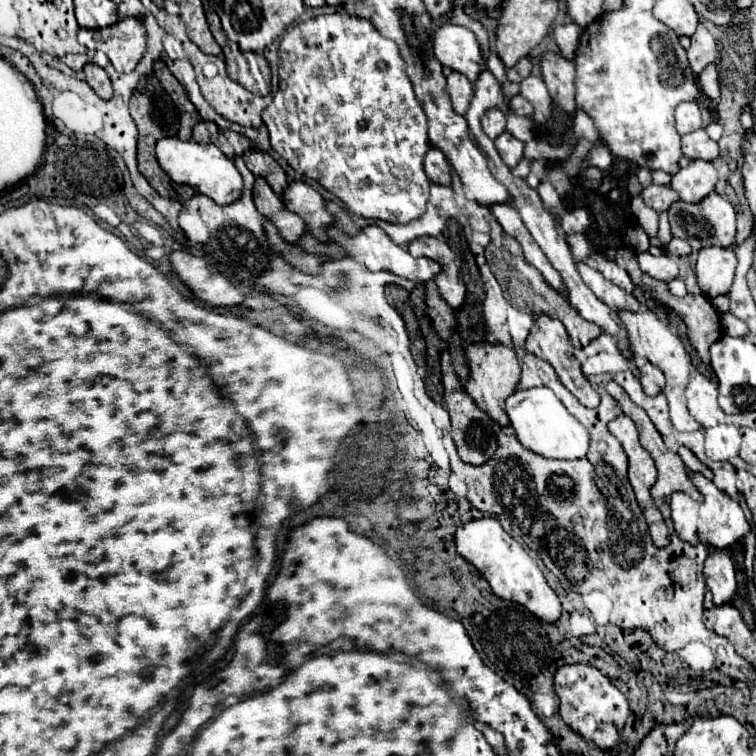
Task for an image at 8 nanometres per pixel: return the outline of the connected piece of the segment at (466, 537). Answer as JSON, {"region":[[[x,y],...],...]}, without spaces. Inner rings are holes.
{"region":[[[491,516],[481,518],[457,528],[455,544],[457,544],[457,552],[485,576],[485,580],[491,584],[493,592],[499,598],[525,606],[529,612],[533,612],[537,618],[545,620],[547,624],[553,624],[559,620],[561,602],[557,594],[549,588],[537,562],[525,552],[525,548],[513,536],[509,536],[501,528],[497,518],[491,518]]]}

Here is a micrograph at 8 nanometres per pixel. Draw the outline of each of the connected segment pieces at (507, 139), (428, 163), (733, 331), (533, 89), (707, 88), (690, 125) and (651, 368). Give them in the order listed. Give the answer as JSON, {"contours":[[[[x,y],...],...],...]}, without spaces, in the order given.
{"contours":[[[[503,132],[501,136],[495,138],[495,148],[509,168],[515,168],[523,158],[523,142],[509,132]]],[[[431,146],[429,152],[425,154],[423,162],[425,162],[425,172],[427,172],[431,182],[445,184],[445,186],[451,184],[451,168],[449,168],[449,162],[445,160],[445,156],[439,148]]],[[[731,312],[721,314],[721,326],[723,326],[725,334],[729,334],[729,336],[745,336],[749,332],[747,324],[743,320],[739,320],[737,316],[733,316]]],[[[527,76],[521,80],[519,94],[533,104],[533,122],[545,124],[551,116],[552,99],[541,76]]],[[[709,64],[709,68],[705,68],[699,74],[699,84],[711,100],[719,100],[719,80],[717,80],[717,66],[715,64]]],[[[681,102],[675,108],[675,122],[679,134],[689,134],[697,128],[701,128],[701,110],[693,102]]],[[[651,362],[643,364],[639,382],[641,382],[643,392],[647,396],[657,396],[665,388],[665,376],[663,376],[663,372],[655,364],[651,364]]]]}

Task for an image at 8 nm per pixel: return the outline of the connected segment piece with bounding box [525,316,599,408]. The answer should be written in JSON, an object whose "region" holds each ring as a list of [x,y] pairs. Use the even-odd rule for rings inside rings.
{"region":[[[537,316],[533,328],[531,328],[529,336],[527,336],[525,348],[527,348],[531,354],[535,354],[535,356],[547,360],[547,362],[555,368],[555,372],[557,372],[559,380],[565,384],[565,388],[567,388],[583,406],[587,406],[587,408],[597,408],[597,404],[599,404],[599,394],[593,390],[593,386],[589,384],[589,380],[583,376],[581,364],[579,364],[577,358],[573,356],[571,338],[569,338],[565,326],[561,324],[561,320],[551,318],[551,316]]]}

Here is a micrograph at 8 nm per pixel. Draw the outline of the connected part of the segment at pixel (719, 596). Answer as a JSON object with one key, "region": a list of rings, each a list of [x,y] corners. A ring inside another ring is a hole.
{"region":[[[713,548],[705,560],[705,584],[713,594],[713,602],[725,604],[731,602],[735,594],[735,568],[729,554],[721,548]]]}

